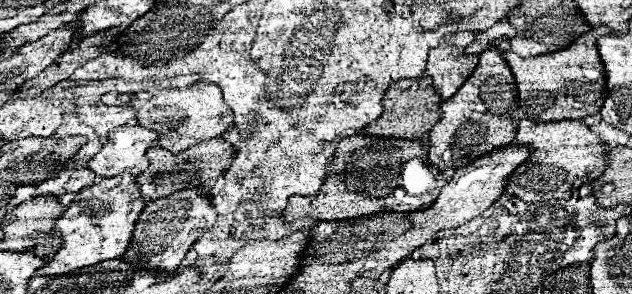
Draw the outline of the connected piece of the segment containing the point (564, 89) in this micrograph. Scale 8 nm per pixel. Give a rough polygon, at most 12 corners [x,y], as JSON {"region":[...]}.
{"region":[[597,27],[571,47],[505,51],[531,121],[581,119],[605,103]]}

